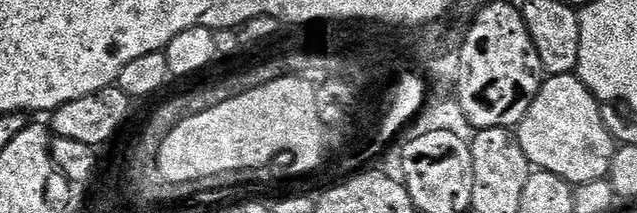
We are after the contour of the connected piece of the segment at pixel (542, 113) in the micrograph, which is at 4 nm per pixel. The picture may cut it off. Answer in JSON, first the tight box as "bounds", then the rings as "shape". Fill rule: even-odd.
{"bounds":[516,74,616,184],"shape":[[[552,74],[543,81],[534,103],[528,108],[521,122],[516,127],[518,143],[524,148],[531,167],[547,170],[560,176],[571,184],[591,182],[597,178],[606,178],[614,159],[616,141],[610,135],[606,122],[602,119],[599,99],[574,74]]]}

